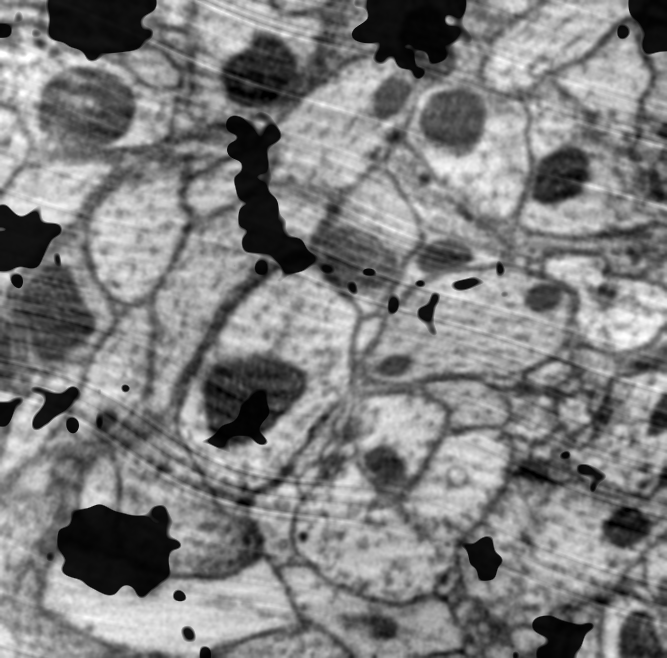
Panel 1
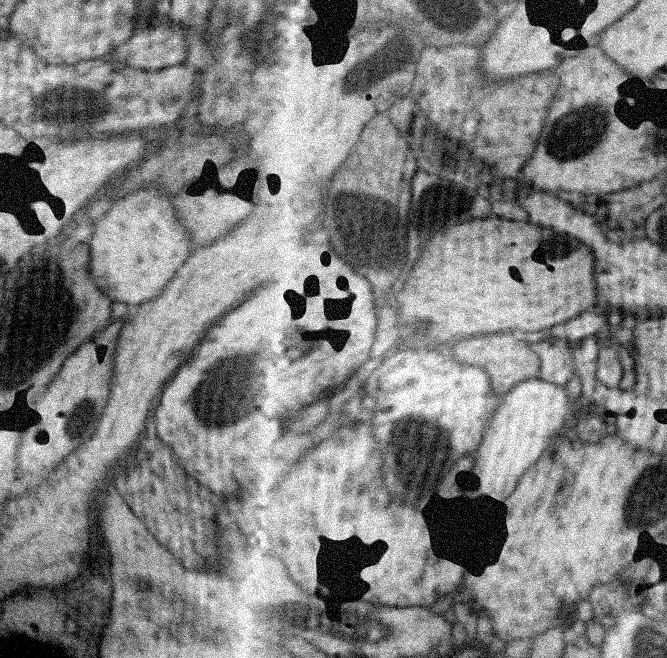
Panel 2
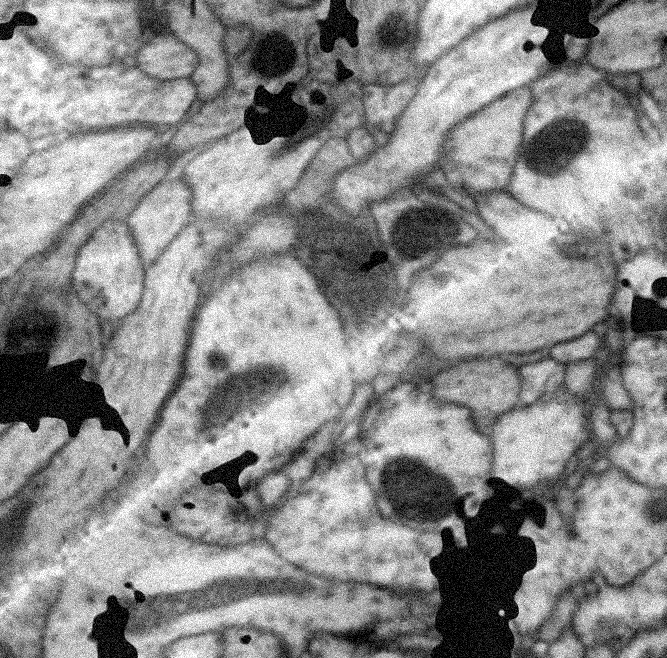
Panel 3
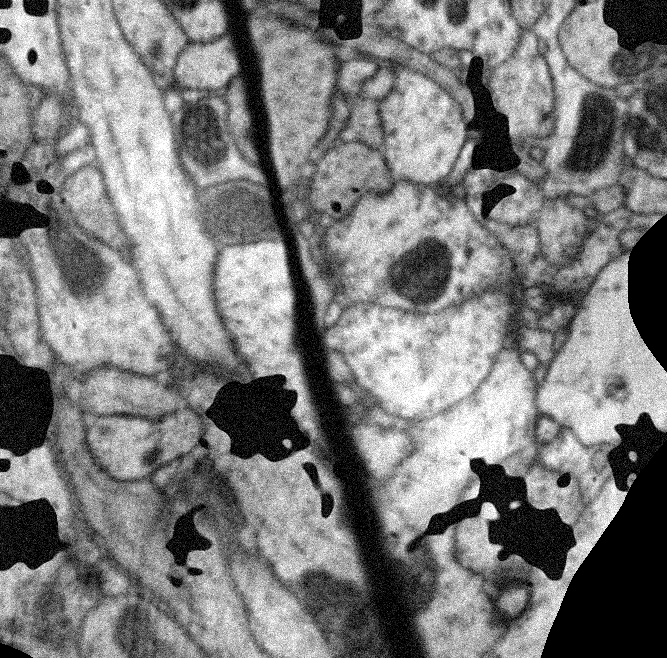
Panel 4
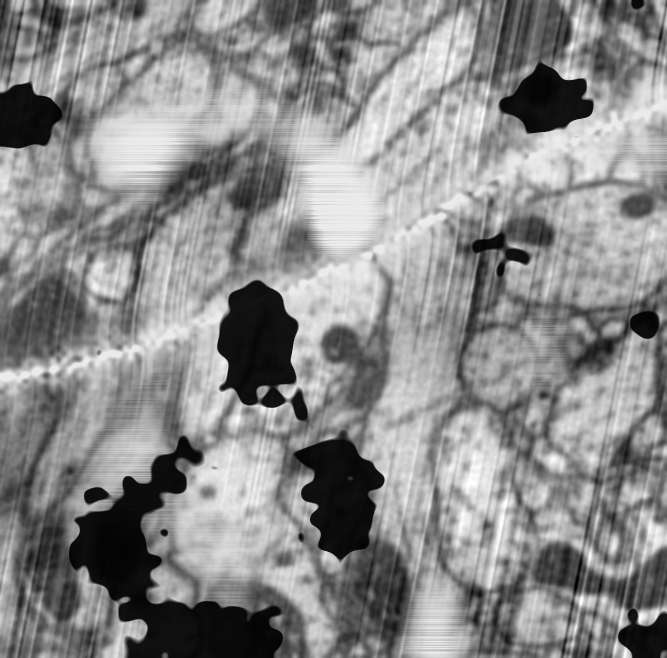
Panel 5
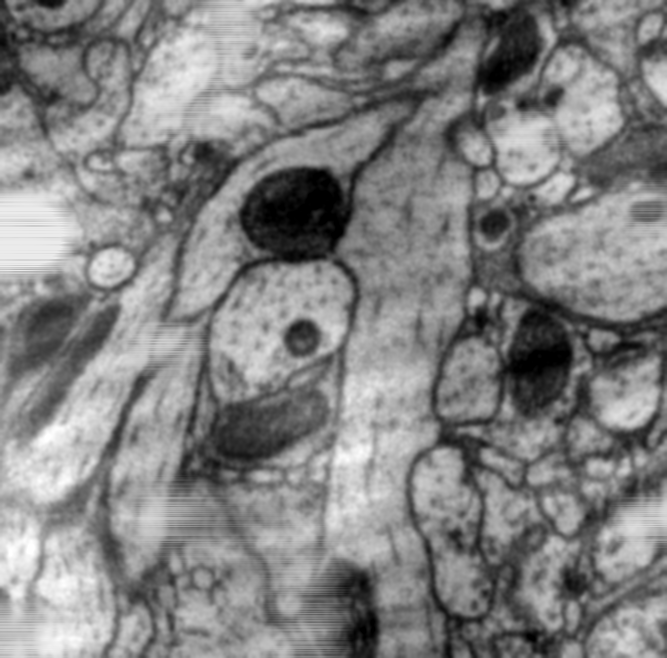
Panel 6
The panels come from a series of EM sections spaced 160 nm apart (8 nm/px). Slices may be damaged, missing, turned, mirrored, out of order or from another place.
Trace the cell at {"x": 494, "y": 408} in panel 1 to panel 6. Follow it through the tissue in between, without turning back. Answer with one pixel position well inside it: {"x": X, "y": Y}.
{"x": 472, "y": 388}

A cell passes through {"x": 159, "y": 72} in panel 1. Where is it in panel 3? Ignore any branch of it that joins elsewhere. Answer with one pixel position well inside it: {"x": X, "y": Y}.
{"x": 168, "y": 58}

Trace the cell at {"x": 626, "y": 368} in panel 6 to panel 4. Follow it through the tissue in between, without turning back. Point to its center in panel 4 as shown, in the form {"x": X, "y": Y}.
{"x": 428, "y": 135}

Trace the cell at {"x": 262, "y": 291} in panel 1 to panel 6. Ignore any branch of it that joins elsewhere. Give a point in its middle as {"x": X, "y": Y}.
{"x": 269, "y": 321}

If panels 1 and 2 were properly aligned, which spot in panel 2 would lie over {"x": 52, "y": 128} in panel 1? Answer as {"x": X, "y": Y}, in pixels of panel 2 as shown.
{"x": 36, "y": 130}

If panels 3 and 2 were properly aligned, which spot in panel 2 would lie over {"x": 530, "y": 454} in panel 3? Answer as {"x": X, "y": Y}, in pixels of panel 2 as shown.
{"x": 545, "y": 422}

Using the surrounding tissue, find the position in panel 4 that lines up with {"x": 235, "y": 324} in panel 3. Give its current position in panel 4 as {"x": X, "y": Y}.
{"x": 248, "y": 324}

